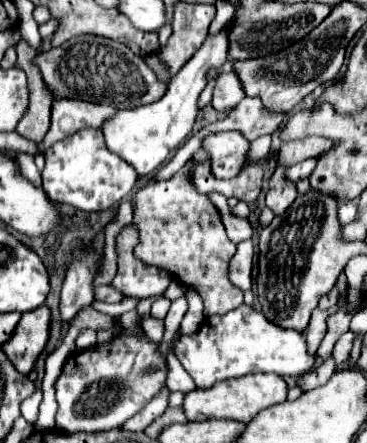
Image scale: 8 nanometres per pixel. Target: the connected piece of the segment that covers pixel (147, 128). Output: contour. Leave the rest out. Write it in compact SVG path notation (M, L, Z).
M233 19L217 35L209 35L205 39L201 49L191 57L191 61L185 63L171 77L167 93L159 101L145 107L137 107L137 109L117 111L117 115L103 125L103 135L105 135L109 151L119 155L123 161L127 161L139 173L139 177L145 177L153 173L157 167L161 167L163 161L169 157L169 153L177 149L191 135L193 123L199 113L197 101L201 91L207 85L207 75L211 69L221 67L227 61L231 23Z

